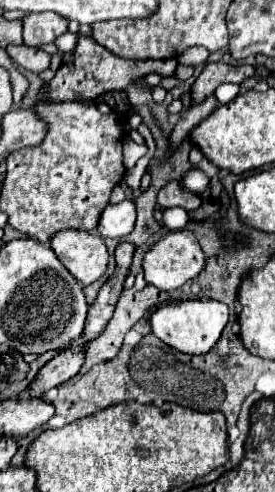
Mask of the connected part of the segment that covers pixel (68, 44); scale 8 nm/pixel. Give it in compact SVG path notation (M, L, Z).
M66 32L66 34L62 34L54 44L56 44L58 50L64 52L64 54L66 54L66 52L74 52L74 44L78 44L78 34Z

